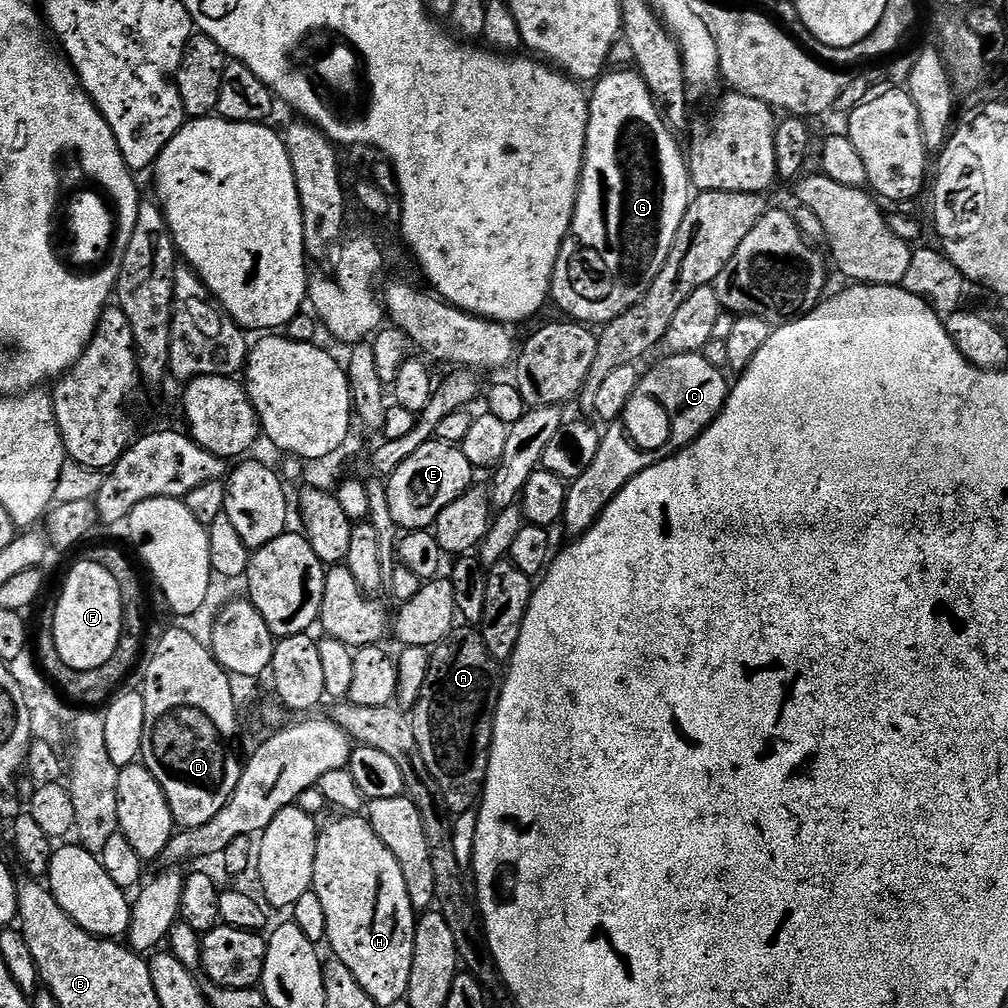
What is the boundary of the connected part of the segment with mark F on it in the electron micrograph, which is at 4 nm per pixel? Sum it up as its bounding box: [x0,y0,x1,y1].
[50,558,124,670]

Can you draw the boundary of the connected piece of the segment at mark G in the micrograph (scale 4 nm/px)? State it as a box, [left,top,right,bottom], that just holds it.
[550,68,690,326]

